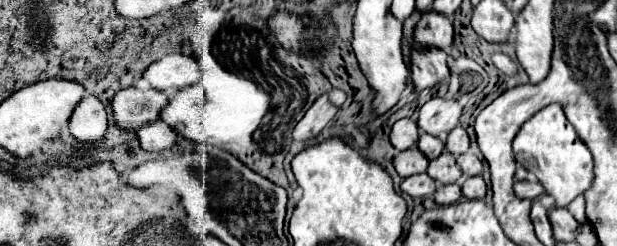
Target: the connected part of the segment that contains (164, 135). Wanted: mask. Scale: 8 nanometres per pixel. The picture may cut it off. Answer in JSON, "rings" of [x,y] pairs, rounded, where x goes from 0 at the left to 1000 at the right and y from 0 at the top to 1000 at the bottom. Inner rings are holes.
{"rings":[[[254,488],[241,512],[229,512],[229,528],[222,528],[222,561],[232,610],[261,618],[261,610],[274,610],[284,593],[287,537],[274,520],[264,488]]]}

